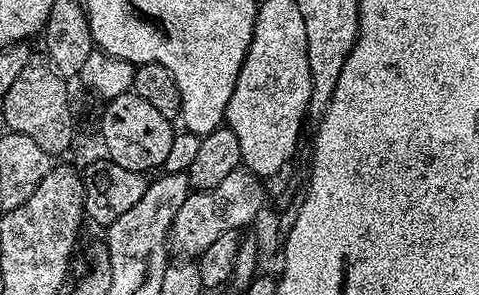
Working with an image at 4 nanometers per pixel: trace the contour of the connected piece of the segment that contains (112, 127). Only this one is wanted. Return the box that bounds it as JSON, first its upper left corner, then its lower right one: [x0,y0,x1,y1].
[101,92,175,174]

